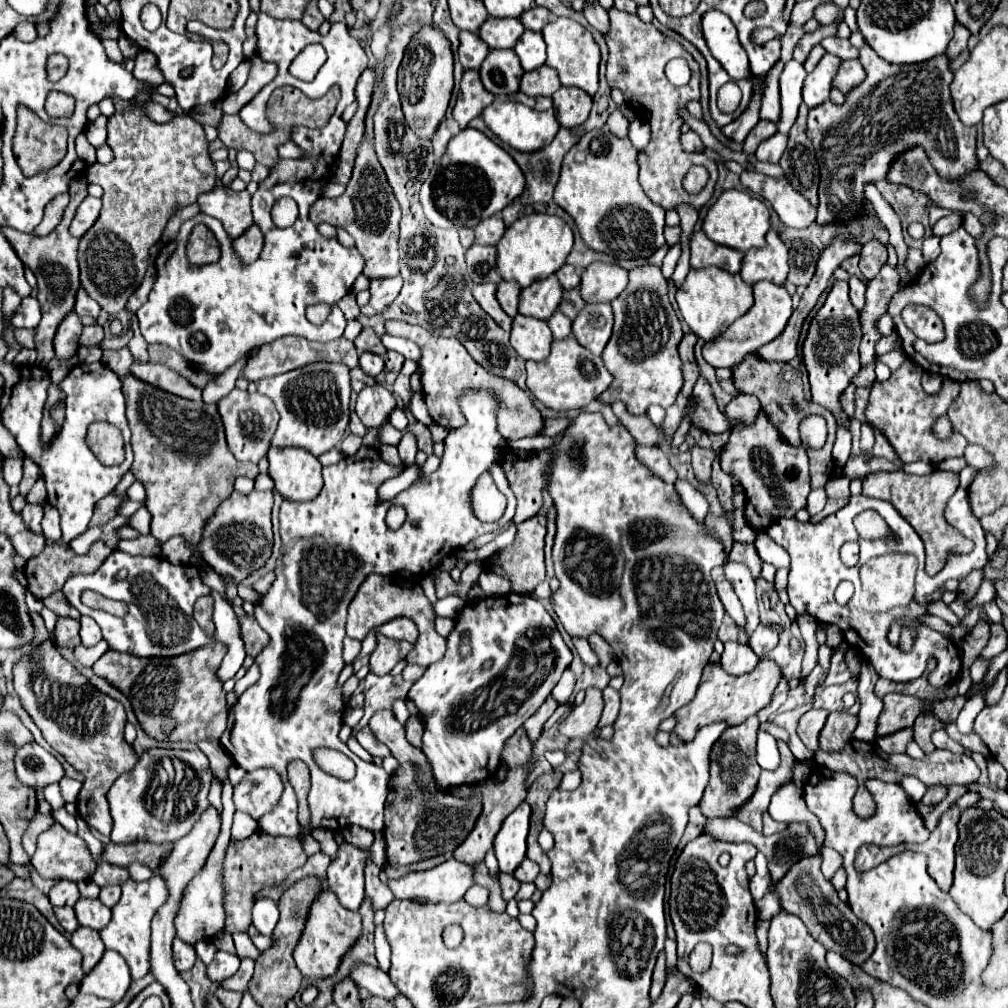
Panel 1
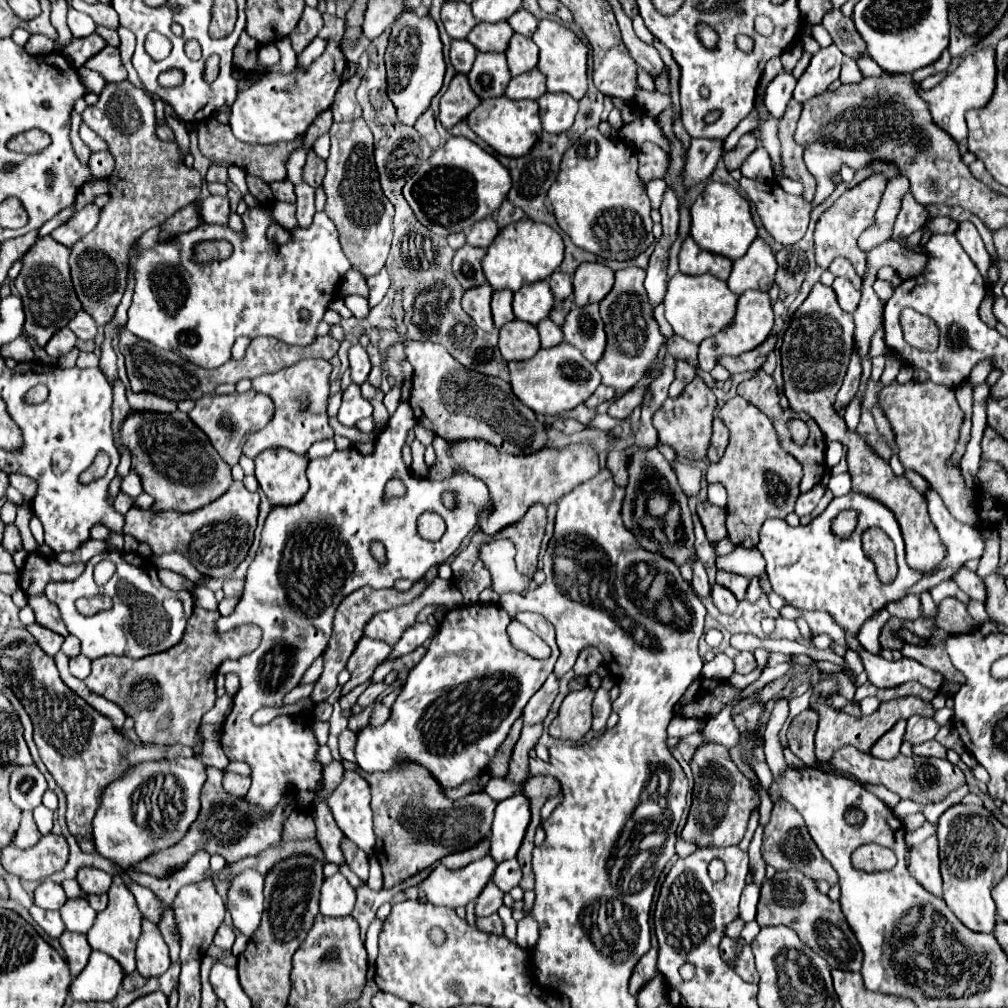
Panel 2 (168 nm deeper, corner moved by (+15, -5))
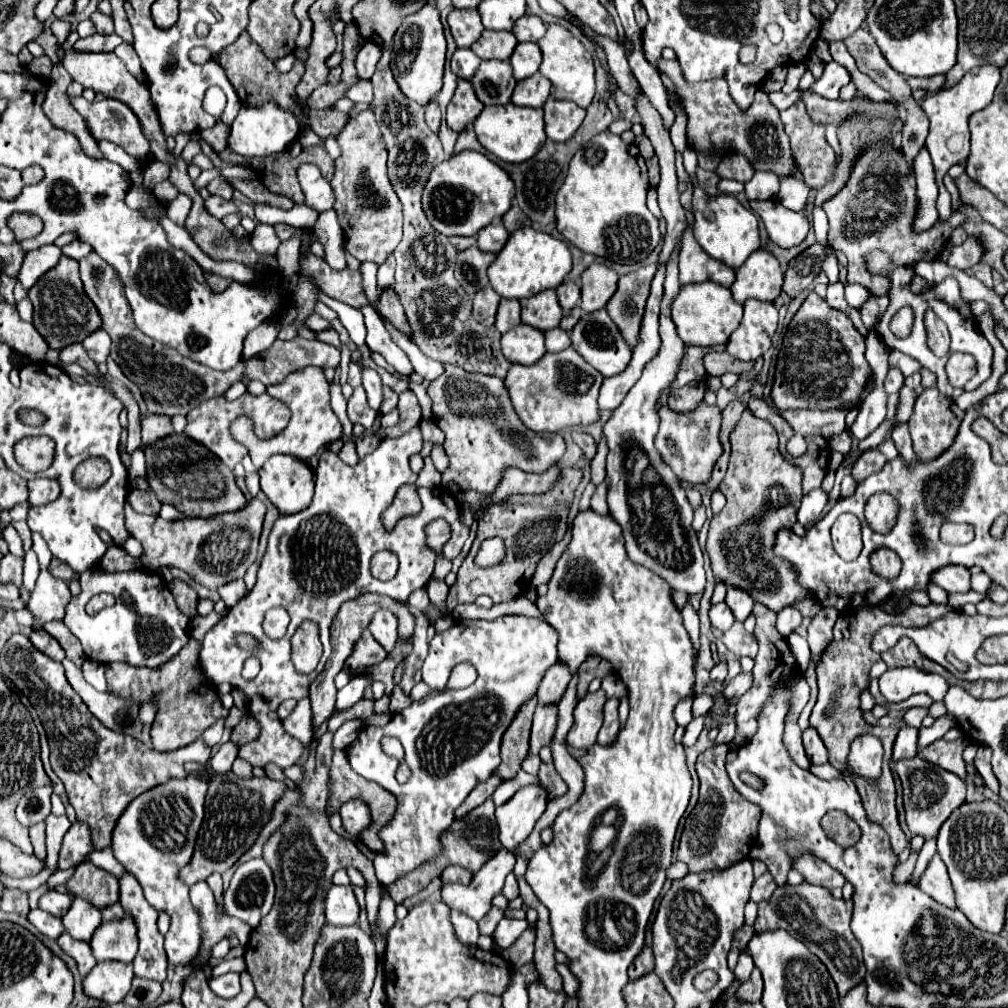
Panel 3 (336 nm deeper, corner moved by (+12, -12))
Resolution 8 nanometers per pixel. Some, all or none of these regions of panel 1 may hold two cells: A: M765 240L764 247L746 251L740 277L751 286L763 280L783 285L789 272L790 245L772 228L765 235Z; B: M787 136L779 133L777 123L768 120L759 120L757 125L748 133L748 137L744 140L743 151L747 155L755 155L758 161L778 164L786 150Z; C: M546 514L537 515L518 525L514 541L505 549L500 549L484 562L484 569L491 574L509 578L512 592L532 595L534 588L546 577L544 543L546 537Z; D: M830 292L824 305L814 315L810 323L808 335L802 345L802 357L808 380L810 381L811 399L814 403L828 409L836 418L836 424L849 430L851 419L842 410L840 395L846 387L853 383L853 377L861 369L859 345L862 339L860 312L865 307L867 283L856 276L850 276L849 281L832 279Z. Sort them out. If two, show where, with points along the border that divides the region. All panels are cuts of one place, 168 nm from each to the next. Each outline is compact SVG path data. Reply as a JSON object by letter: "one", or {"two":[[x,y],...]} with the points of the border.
{"A":"one","B":{"two":[[777,132],[766,138],[755,149],[755,154]]},"C":"one","D":{"two":[[848,281],[849,299],[859,312]]}}

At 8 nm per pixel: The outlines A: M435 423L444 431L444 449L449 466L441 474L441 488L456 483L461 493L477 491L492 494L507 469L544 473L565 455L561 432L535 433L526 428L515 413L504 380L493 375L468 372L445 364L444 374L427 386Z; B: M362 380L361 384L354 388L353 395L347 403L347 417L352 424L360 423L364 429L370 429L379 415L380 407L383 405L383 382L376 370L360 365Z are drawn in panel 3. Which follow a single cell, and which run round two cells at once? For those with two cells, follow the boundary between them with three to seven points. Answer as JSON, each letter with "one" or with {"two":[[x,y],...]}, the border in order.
{"A":"one","B":{"two":[[361,384],[365,391],[367,402],[378,412]]}}

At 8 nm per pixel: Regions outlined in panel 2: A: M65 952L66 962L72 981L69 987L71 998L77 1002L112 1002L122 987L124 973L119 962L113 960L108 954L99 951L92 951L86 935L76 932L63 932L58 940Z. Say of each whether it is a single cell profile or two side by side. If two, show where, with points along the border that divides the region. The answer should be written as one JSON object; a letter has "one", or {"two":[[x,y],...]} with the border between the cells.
{"A":{"two":[[91,950],[87,963],[72,979]]}}

